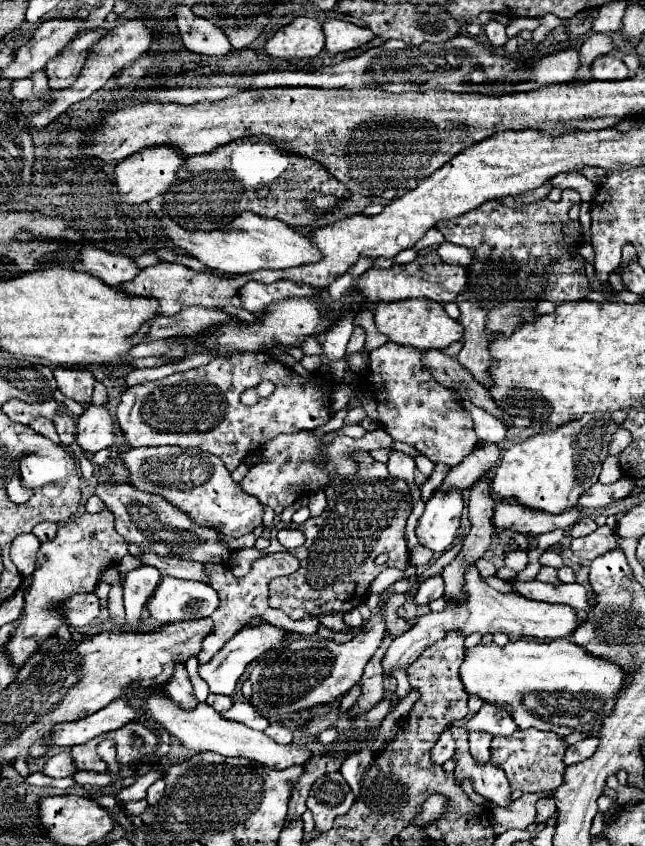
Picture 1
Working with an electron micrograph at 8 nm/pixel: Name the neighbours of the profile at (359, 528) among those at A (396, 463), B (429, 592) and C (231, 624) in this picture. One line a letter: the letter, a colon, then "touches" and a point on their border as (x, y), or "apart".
A: touches (394, 476)
B: apart
C: touches (284, 612)

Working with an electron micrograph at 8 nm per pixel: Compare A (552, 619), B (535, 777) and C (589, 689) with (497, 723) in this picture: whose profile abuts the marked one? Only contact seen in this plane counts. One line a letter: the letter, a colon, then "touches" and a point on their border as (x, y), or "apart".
A: apart
B: touches (506, 735)
C: touches (504, 710)

